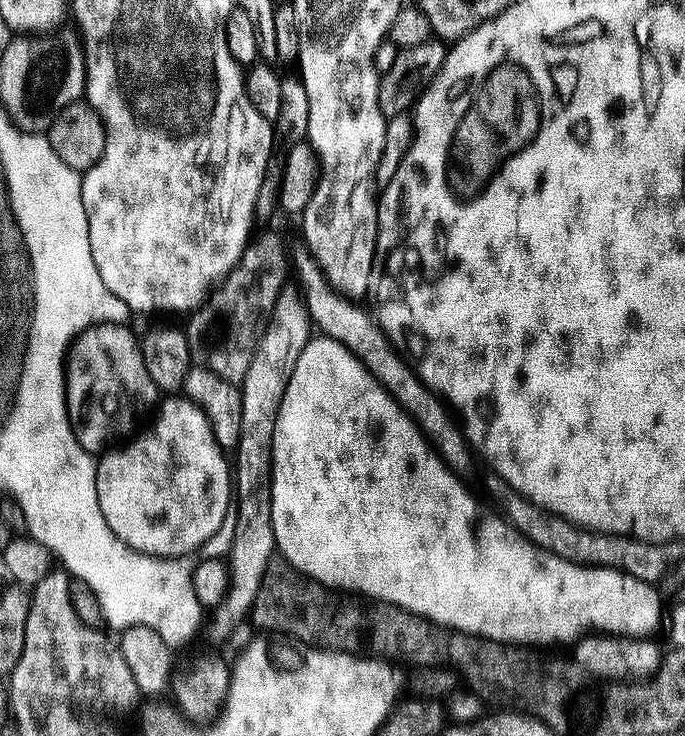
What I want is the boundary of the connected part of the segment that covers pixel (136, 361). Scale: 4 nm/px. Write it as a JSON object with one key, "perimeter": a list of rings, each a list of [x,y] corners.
{"perimeter":[[[100,324],[87,328],[72,342],[66,357],[64,401],[68,403],[68,421],[72,423],[72,433],[78,446],[93,454],[103,453],[117,442],[131,437],[137,431],[136,423],[148,411],[151,413],[158,404],[158,399],[156,400],[158,389],[154,386],[154,382],[150,382],[150,373],[146,371],[146,362],[142,358],[137,333],[134,334],[124,327],[128,326]]]}

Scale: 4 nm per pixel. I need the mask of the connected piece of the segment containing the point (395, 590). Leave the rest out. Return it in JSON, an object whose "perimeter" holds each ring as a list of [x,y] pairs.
{"perimeter":[[[320,334],[308,341],[302,358],[290,374],[280,408],[276,411],[276,425],[272,434],[272,458],[270,461],[270,501],[272,507],[272,530],[276,539],[279,555],[295,566],[299,572],[325,584],[333,590],[343,590],[348,594],[359,594],[369,600],[384,600],[399,608],[405,608],[425,620],[433,620],[446,628],[456,628],[467,632],[469,636],[482,636],[486,640],[499,640],[505,646],[540,646],[536,644],[560,644],[585,635],[586,630],[595,630],[600,634],[618,636],[653,635],[652,631],[660,622],[660,603],[662,597],[655,587],[633,576],[627,576],[613,568],[598,568],[587,564],[572,564],[558,558],[552,552],[541,552],[525,536],[521,536],[507,520],[499,515],[484,516],[476,528],[476,500],[468,493],[461,477],[440,459],[439,452],[432,447],[427,436],[420,430],[419,424],[405,412],[378,381],[362,366],[360,359],[337,340],[330,340]]]}

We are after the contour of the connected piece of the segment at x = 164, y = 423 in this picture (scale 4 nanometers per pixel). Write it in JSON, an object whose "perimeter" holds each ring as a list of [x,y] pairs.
{"perimeter":[[[180,394],[165,400],[168,401],[165,404],[163,401],[155,413],[152,428],[141,431],[128,442],[133,444],[113,447],[96,460],[98,506],[110,530],[128,548],[148,556],[184,558],[195,548],[203,549],[206,541],[222,526],[234,500],[234,484],[230,479],[229,461],[228,464],[224,461],[225,453],[216,443],[216,435],[200,407]]]}

